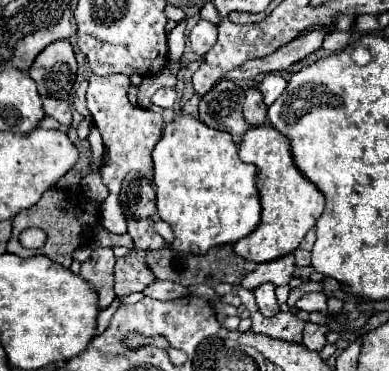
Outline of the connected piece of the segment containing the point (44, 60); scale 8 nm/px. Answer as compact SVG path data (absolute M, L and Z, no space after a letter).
M68 39L54 41L32 63L28 75L36 81L38 93L52 99L68 99L76 81L76 55Z

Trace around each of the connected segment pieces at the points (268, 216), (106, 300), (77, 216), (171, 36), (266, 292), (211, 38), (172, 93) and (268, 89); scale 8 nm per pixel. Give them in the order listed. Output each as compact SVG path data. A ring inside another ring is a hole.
M266 123L250 127L242 143L238 145L238 151L244 163L252 163L260 169L258 187L262 197L262 221L256 231L234 243L236 253L254 263L272 261L286 253L292 253L294 249L298 249L304 235L314 227L316 219L324 211L324 195L296 167L290 139L280 131L276 131L272 125Z
M96 247L88 261L82 263L80 275L92 283L100 295L100 309L106 309L114 299L114 263L112 247Z
M48 189L34 207L20 211L12 219L14 229L12 229L12 237L8 241L8 253L16 253L20 257L46 255L46 257L52 257L52 261L56 261L64 267L70 267L74 249L84 241L84 235L88 235L88 231L98 225L98 219L100 219L100 207L96 203L92 203L90 199L86 199L84 195L66 195L66 191L62 191L62 189ZM30 227L38 227L46 233L46 243L38 249L26 249L20 243L20 233Z
M183 19L170 33L167 34L168 58L179 62L185 50L186 19Z
M264 283L264 285L258 285L254 289L254 295L256 295L256 303L258 303L258 309L264 317L274 317L278 311L280 311L280 305L276 301L276 293L274 293L274 285L272 283Z
M200 19L190 31L190 47L198 55L206 55L216 43L216 25Z
M164 87L164 89L158 89L158 91L154 93L152 103L154 103L154 105L160 105L160 107L164 107L164 109L168 109L168 107L172 107L172 105L176 103L176 99L178 99L176 87Z
M268 73L266 79L260 83L260 91L268 107L280 97L280 93L284 93L284 89L286 89L286 79L280 73Z

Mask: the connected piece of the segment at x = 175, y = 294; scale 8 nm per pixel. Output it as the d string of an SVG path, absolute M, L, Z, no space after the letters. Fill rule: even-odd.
M154 281L152 287L142 291L146 297L152 299L160 299L160 301L172 301L172 299L180 299L188 295L188 287L174 283L174 281Z

